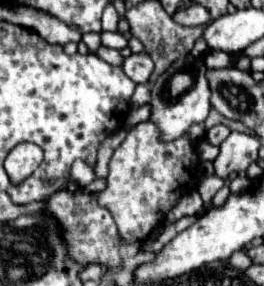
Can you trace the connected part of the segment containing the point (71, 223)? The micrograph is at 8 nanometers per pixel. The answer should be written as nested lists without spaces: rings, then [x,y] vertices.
[[[62,190],[60,194],[54,194],[52,198],[46,200],[46,214],[52,214],[64,232],[64,240],[68,244],[68,252],[72,258],[76,258],[76,262],[84,262],[84,264],[106,264],[110,270],[118,270],[120,268],[120,242],[118,242],[118,228],[112,220],[112,216],[108,214],[108,210],[104,210],[102,206],[98,206],[96,198],[92,194],[84,194],[82,190],[72,194],[68,190]]]

